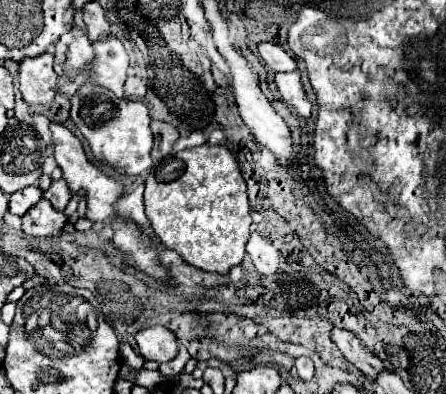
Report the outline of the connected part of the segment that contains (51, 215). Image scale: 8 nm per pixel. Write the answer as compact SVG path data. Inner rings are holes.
M40 199L22 217L22 231L32 237L48 237L62 233L64 225L66 225L66 215L62 211L52 211L50 201L46 199Z

